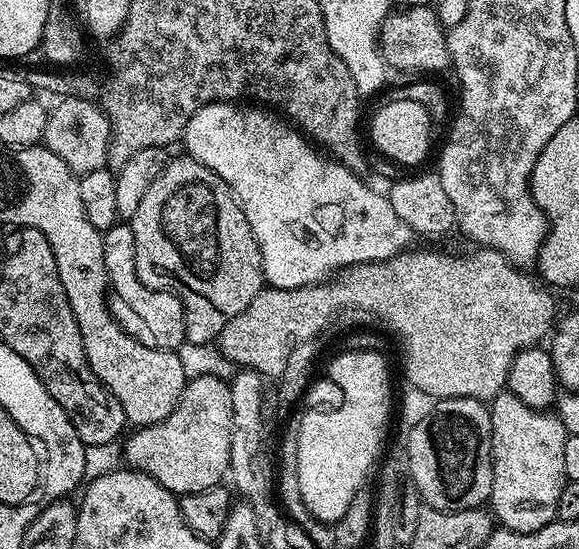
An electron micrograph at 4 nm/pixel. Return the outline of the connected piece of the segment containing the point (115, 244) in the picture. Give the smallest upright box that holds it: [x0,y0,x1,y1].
[103,224,187,351]

